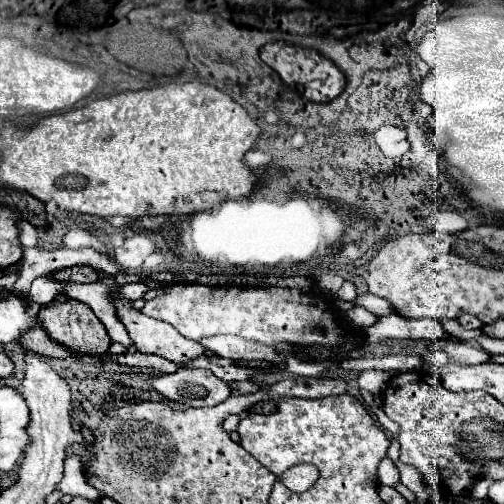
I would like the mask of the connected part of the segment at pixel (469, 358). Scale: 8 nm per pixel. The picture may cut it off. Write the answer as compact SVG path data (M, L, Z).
M472 339L466 342L453 343L453 341L441 341L437 345L429 345L431 351L445 351L449 359L465 365L477 365L489 361L489 353L484 351L479 343Z

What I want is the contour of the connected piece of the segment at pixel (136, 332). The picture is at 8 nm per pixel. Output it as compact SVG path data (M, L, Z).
M97 269L97 273L99 273L99 283L105 283L105 285L111 289L111 297L113 297L115 313L117 313L119 321L125 325L125 329L127 329L127 333L129 333L131 341L137 345L137 349L139 349L139 351L143 351L143 353L155 353L155 355L159 355L159 357L165 357L165 359L169 359L169 361L177 363L177 365L185 365L187 361L191 361L191 359L195 359L195 357L201 357L201 355L207 355L207 357L209 357L209 355L213 355L211 351L207 351L205 347L201 347L197 341L185 339L181 333L177 333L177 331L175 331L175 327L173 327L173 325L169 325L169 323L165 323L165 321L157 321L157 319L151 319L151 317L143 315L139 309L135 309L135 307L133 307L131 299L119 297L119 293L117 293L119 285L115 283L115 277L107 275L107 273L105 273L105 271L101 271L101 269Z

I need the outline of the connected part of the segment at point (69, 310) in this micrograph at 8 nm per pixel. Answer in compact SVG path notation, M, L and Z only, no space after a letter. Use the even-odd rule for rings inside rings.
M67 299L67 301L51 301L47 305L41 307L39 311L39 321L43 325L43 329L47 331L47 335L51 339L55 339L57 343L69 347L73 353L85 353L89 357L99 357L107 353L112 342L103 327L103 323L95 317L95 313L81 301L75 299Z

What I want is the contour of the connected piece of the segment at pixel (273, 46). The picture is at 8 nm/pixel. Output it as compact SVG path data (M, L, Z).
M275 41L275 43L267 43L265 47L261 47L261 59L271 69L275 69L289 87L301 87L309 101L317 101L317 103L331 101L347 85L343 71L329 57L321 55L315 49L305 49L305 47L295 47L291 43L285 43L285 41Z

